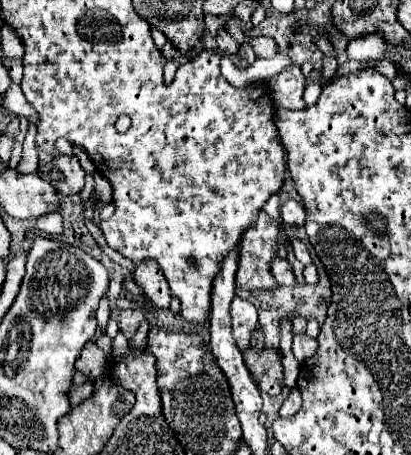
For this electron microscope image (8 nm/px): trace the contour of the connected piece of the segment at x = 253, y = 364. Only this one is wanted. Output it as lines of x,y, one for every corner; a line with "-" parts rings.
250,345
246,349
244,363
248,371
254,375
258,387
266,391
268,395
276,397
284,389
284,377
282,377
282,353
276,347
256,347

